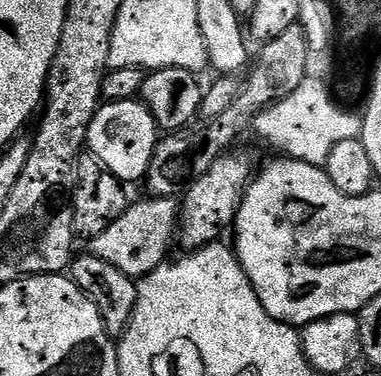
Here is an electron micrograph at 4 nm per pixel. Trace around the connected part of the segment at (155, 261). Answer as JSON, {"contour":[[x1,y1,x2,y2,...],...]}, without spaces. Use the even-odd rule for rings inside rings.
{"contour":[[145,197,142,203,134,202,111,225,111,229,103,229,99,237,91,240,91,253,107,265,115,265,115,269,122,271,134,281,140,281,150,275,153,270,166,262,169,246,179,235,179,203,176,198,155,199]]}

